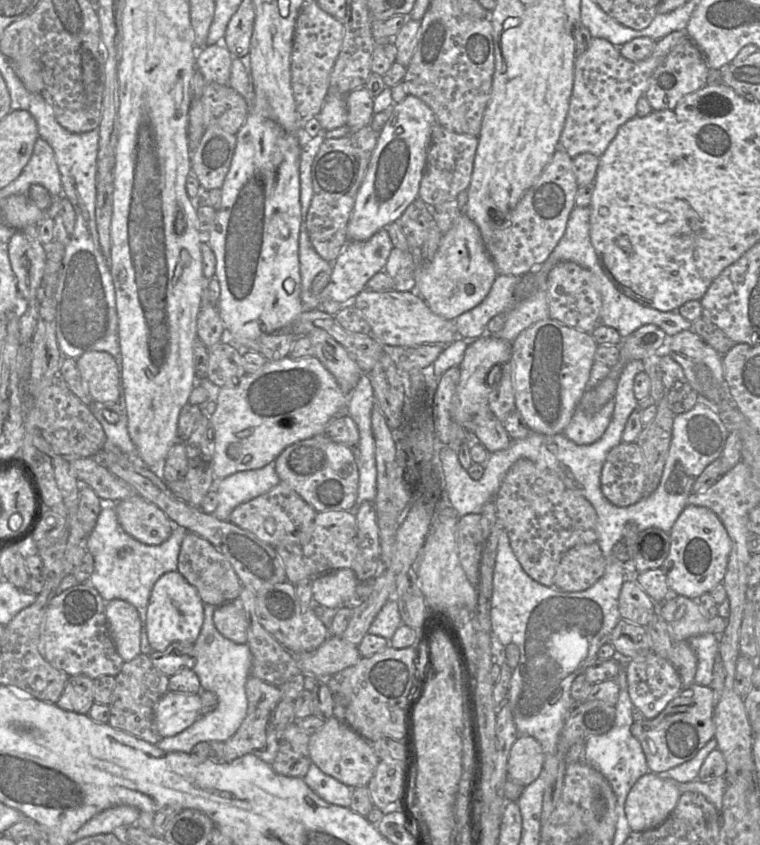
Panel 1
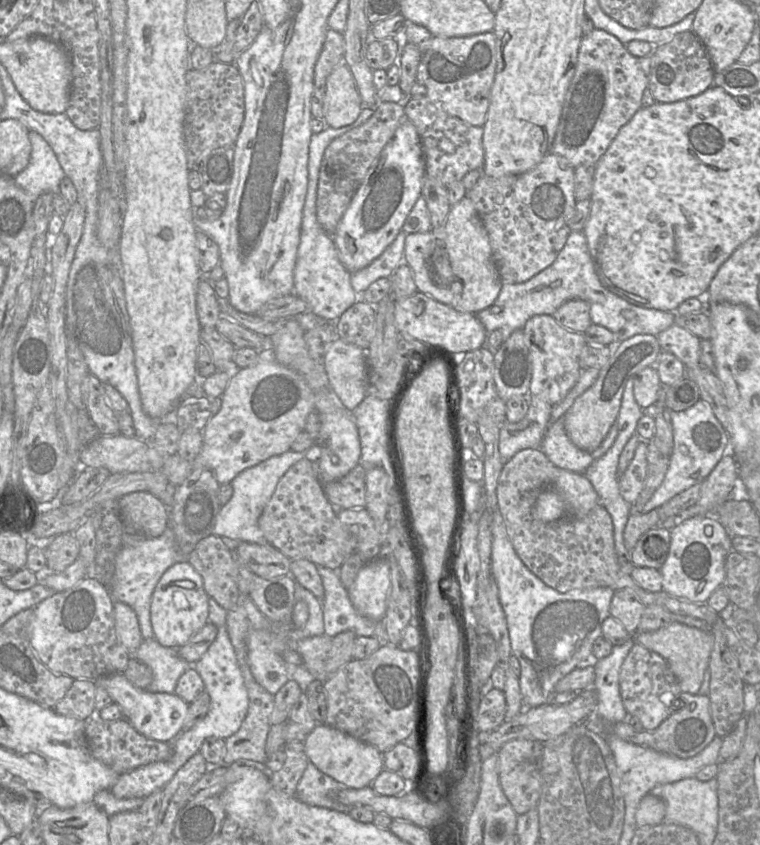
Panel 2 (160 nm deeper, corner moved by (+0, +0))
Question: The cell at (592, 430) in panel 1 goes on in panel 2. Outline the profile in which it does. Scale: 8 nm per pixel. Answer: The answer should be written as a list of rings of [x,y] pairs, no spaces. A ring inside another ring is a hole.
[[[563,415],[548,426],[540,449],[558,468],[583,474],[594,460],[608,451],[615,441],[617,434],[616,419],[599,447],[593,452],[586,452],[576,447],[567,436]]]

